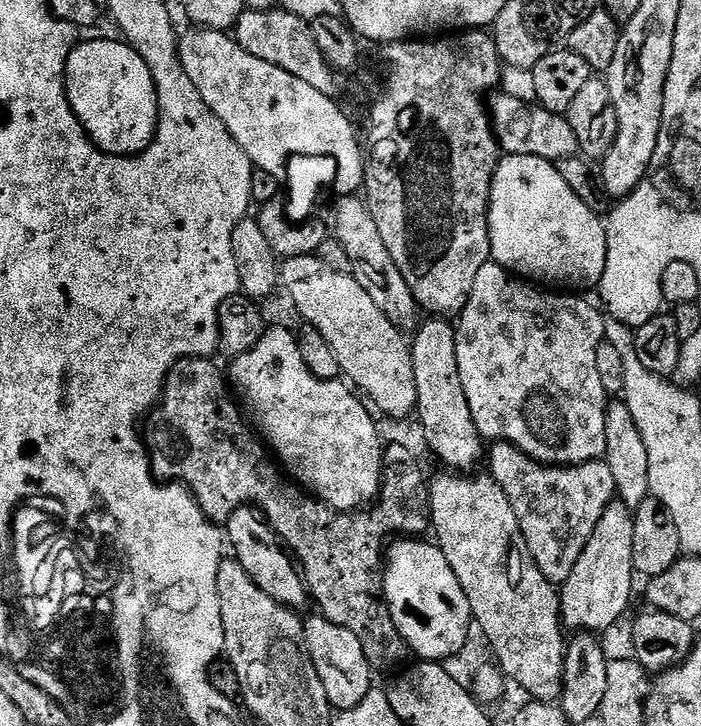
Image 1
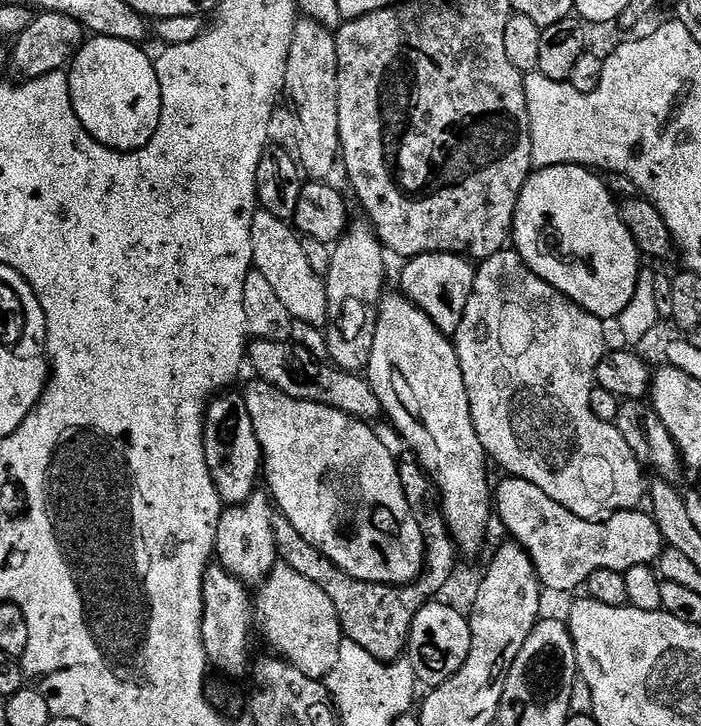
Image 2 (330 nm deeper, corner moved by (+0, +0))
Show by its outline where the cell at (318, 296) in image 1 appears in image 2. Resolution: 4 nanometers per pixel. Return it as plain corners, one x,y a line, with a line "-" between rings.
263,210
252,213
252,263
255,271
261,272
270,281
270,286
278,293
278,298
284,303
286,310
290,310
293,320
310,322
317,326
327,325
325,277
314,274
314,270
310,270
310,262
306,259
306,253
302,251
302,239
289,221
274,218
274,214

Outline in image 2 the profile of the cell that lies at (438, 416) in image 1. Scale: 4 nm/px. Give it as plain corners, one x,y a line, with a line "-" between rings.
431,252
413,256
400,272
399,291
424,311
426,318
445,334
455,334
462,326
462,314
466,314
466,302
472,293
476,268
467,256
455,256
449,252

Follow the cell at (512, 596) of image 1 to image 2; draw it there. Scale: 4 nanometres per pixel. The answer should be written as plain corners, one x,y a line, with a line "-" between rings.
384,294
380,299
380,305
377,310
377,329
374,330
374,346
370,351
369,362
366,367
366,379
368,385
374,390
374,394
378,394
378,402
380,403
383,415
386,417
387,423
398,430
398,434
404,439
405,445
415,454
420,465
426,469
429,476
432,477
432,483
438,489
439,495
442,497
442,507
444,509
444,520
448,523
448,529
452,535
453,542
456,543
457,549
461,553
464,552
468,556
472,556
484,544
484,527
488,524
488,519
494,516
494,488
490,483
488,485
488,468
490,469
490,461
488,454
485,452
482,442
478,438
478,430
474,430
474,422
470,414
470,398
466,394
466,382
462,378
462,366
458,362
458,354
456,353
456,345
445,333
438,330
438,326
434,326
434,322
430,322
430,318
426,318
426,314
414,302
410,302
407,296
403,294

